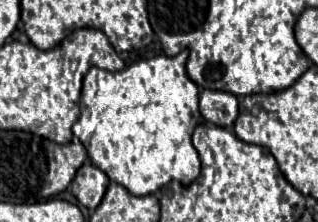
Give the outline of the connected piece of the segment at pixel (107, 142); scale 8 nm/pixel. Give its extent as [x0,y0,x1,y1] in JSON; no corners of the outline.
[72,49,203,195]

